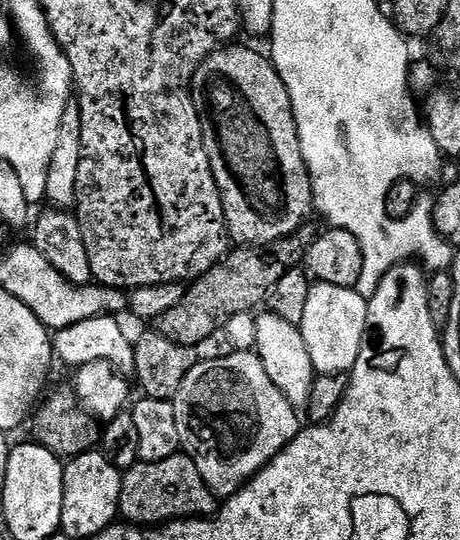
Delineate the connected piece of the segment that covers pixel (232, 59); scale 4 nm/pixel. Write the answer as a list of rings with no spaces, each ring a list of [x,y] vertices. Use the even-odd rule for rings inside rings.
[[[239,45],[220,46],[198,66],[191,77],[191,99],[201,120],[205,152],[223,201],[228,235],[244,246],[267,248],[296,233],[308,221],[307,213],[313,210],[311,177],[301,152],[299,129],[285,80],[281,80],[266,53],[258,54]]]

